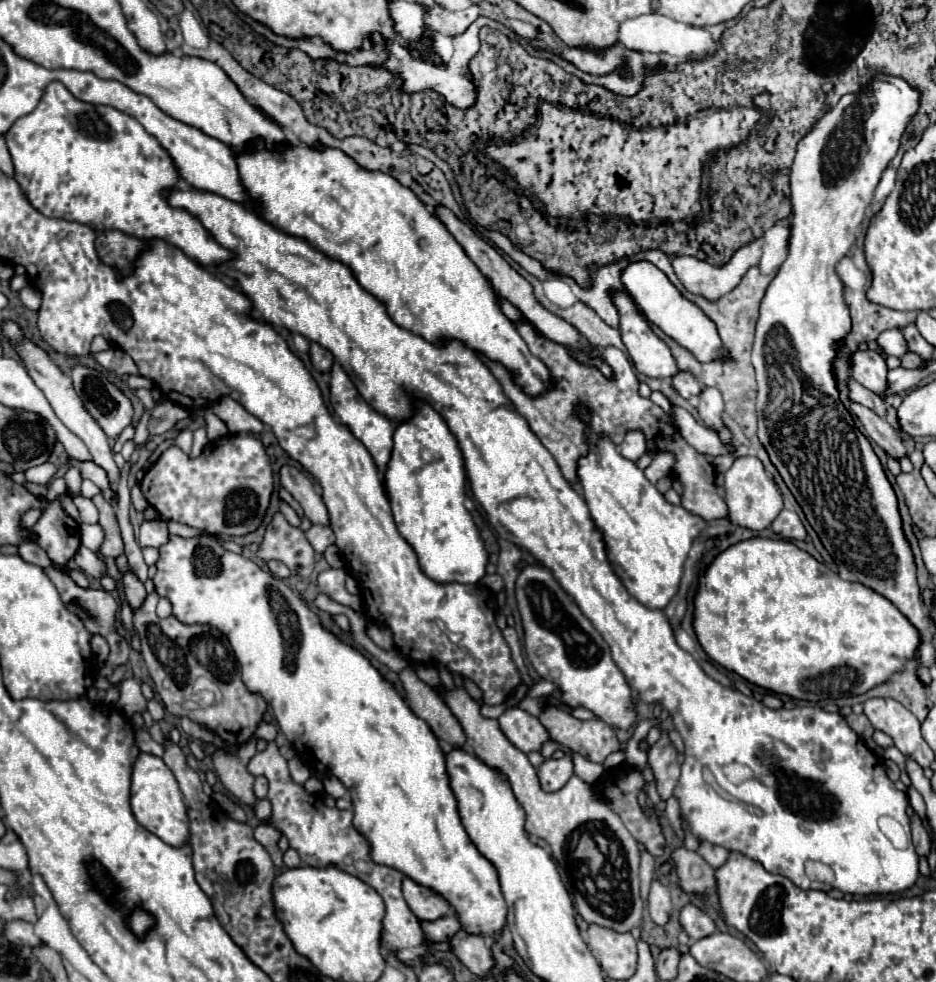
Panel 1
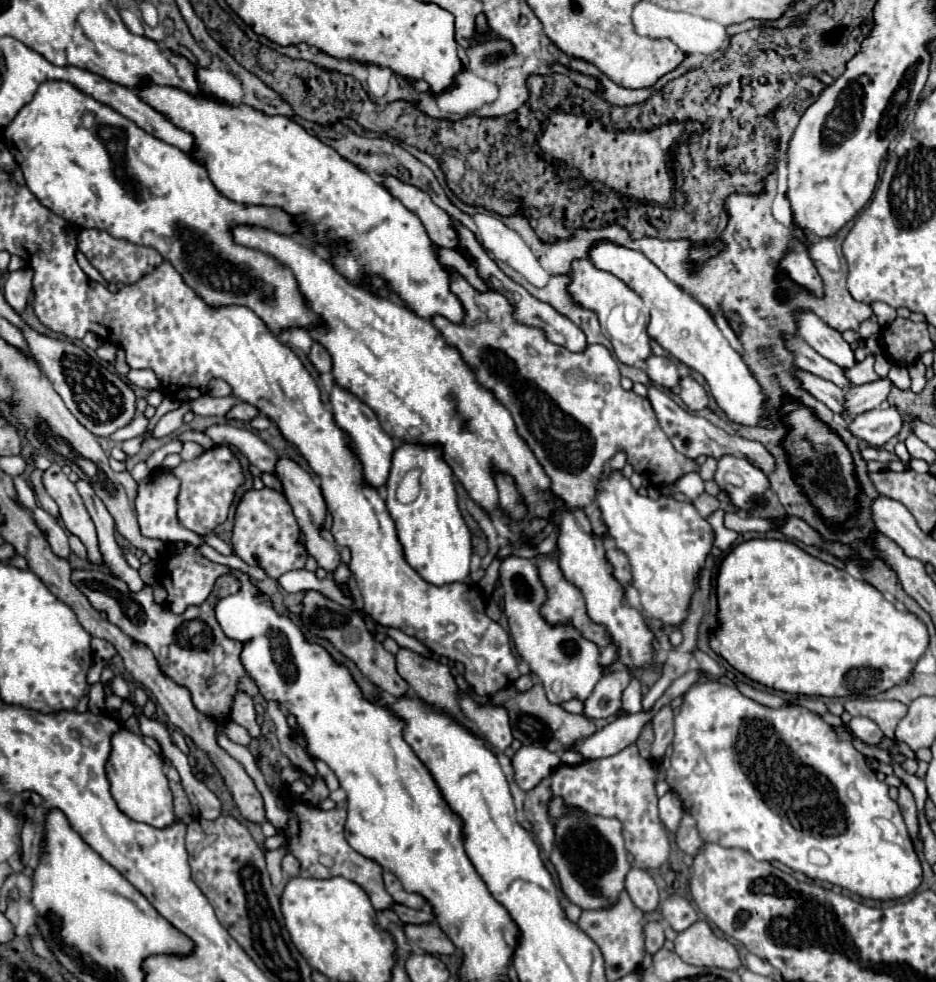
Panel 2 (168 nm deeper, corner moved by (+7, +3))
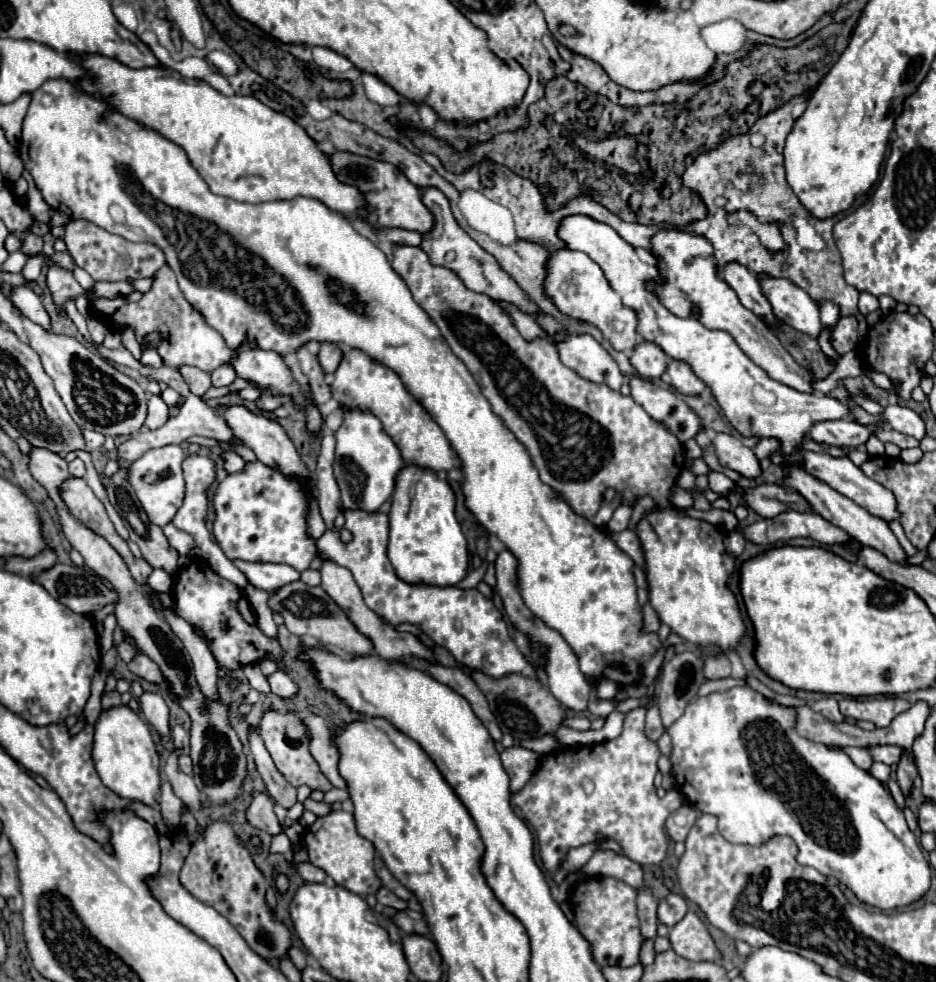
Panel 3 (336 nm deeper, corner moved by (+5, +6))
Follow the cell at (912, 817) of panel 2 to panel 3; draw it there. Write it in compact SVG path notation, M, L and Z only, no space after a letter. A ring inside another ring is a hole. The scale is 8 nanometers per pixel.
M905 750L899 766L897 766L897 784L901 786L901 792L905 798L911 796L911 788L913 788L913 778L917 776L917 766L913 764L913 758L909 754L909 750Z

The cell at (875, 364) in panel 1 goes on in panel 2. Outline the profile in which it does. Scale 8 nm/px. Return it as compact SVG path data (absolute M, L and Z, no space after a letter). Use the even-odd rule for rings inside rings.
M795 311L793 315L797 321L799 337L807 341L819 355L837 363L839 367L855 365L853 351L839 331L835 331L833 327L827 327L827 323L823 323L823 319L819 319L811 311Z

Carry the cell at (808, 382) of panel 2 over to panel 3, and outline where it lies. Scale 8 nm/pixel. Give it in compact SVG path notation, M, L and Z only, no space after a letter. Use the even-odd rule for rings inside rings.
M661 230L653 236L653 250L657 252L657 260L661 264L661 276L665 278L663 286L649 282L649 290L657 292L665 308L669 308L675 316L689 316L691 306L701 308L701 324L707 328L725 330L733 336L737 346L759 364L773 380L795 388L799 392L815 392L813 382L815 376L811 370L801 366L781 344L781 340L765 326L761 318L749 312L739 300L737 294L717 276L717 266L713 260L713 246L703 236L693 236L679 230Z

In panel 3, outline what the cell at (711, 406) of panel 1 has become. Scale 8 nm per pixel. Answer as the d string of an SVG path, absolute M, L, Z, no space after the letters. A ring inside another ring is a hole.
M673 360L669 366L667 366L667 374L671 376L673 380L673 388L679 392L679 394L685 394L685 396L699 396L705 388L703 380L699 380L693 370L689 368L689 364L681 364L679 360Z

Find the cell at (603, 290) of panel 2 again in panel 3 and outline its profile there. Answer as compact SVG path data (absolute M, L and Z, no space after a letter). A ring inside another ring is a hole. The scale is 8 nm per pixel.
M563 248L551 254L549 280L545 280L545 294L557 304L557 308L563 314L597 326L615 350L631 352L639 344L637 312L621 302L621 296L611 288L609 280L605 278L605 272L601 272L601 268L593 264L593 260L589 260L589 256L585 256L583 252Z

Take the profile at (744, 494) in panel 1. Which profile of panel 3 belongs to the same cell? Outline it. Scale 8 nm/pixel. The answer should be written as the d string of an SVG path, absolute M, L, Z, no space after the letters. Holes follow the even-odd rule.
M717 434L713 440L715 452L719 456L721 466L727 466L735 472L739 472L743 478L755 480L757 476L761 476L761 464L755 456L755 452L747 446L741 444L741 440L737 440L731 434Z

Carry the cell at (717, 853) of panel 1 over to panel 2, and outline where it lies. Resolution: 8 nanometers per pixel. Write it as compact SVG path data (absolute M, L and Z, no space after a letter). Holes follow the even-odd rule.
M685 813L681 817L679 829L675 833L675 841L677 841L677 847L687 855L695 855L701 849L703 839L699 837L699 831L695 827L695 819L691 819L691 815Z

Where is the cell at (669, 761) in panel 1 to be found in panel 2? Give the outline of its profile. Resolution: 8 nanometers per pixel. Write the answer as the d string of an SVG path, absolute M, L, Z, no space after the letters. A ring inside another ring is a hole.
M669 705L661 707L653 719L653 729L655 729L655 741L653 741L653 749L651 749L651 757L655 761L663 759L665 749L671 745L673 741L673 709Z

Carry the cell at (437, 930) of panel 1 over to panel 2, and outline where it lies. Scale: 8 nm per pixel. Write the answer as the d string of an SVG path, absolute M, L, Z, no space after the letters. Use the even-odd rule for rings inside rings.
M393 903L391 909L397 913L397 917L399 917L403 923L421 925L421 923L429 923L429 921L435 919L429 905L427 905L425 909L409 909L409 907L403 907L403 905L399 905L399 903Z

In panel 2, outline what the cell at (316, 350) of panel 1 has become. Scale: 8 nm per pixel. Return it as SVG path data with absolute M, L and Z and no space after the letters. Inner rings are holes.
M315 343L311 347L311 353L309 353L309 359L313 363L313 367L319 371L319 373L329 373L331 371L331 355L329 351L321 345L321 343Z

